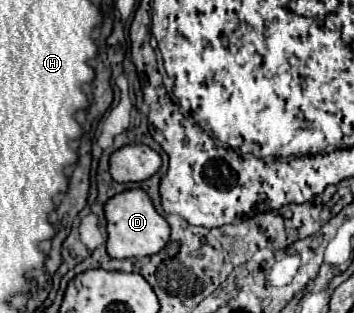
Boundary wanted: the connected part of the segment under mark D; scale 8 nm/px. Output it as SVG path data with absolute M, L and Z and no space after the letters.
M130 189L106 203L106 229L108 229L108 255L114 259L128 257L150 257L170 241L170 225L158 215L148 193L142 189Z

